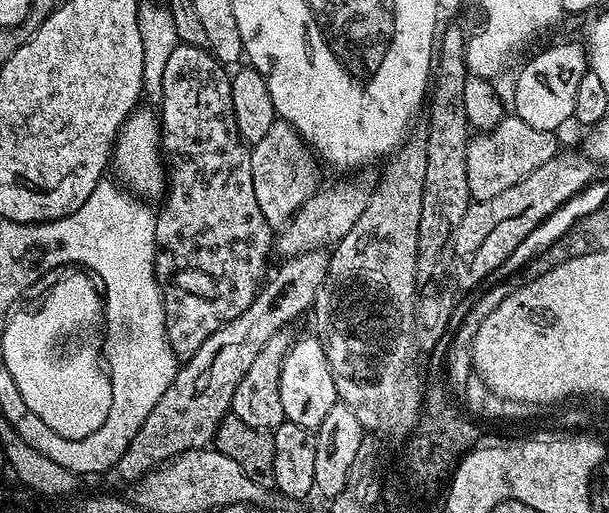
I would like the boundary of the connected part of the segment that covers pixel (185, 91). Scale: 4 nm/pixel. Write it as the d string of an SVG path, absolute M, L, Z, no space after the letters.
M178 43L173 54L169 57L169 62L165 65L161 90L163 91L161 99L163 109L158 109L157 115L167 169L167 191L161 200L163 209L158 209L155 218L155 277L163 292L163 313L165 314L168 349L172 353L176 352L180 358L186 358L197 351L201 342L205 342L205 338L209 338L209 334L221 330L221 326L225 326L225 322L233 322L233 318L237 318L237 314L245 314L245 310L249 310L253 298L258 294L269 272L267 259L270 258L271 252L273 256L273 225L265 218L265 214L261 214L261 206L257 206L257 194L253 194L251 154L248 145L243 143L237 130L237 118L233 110L233 94L231 93L231 76L228 69L220 64L207 51L206 47Z

